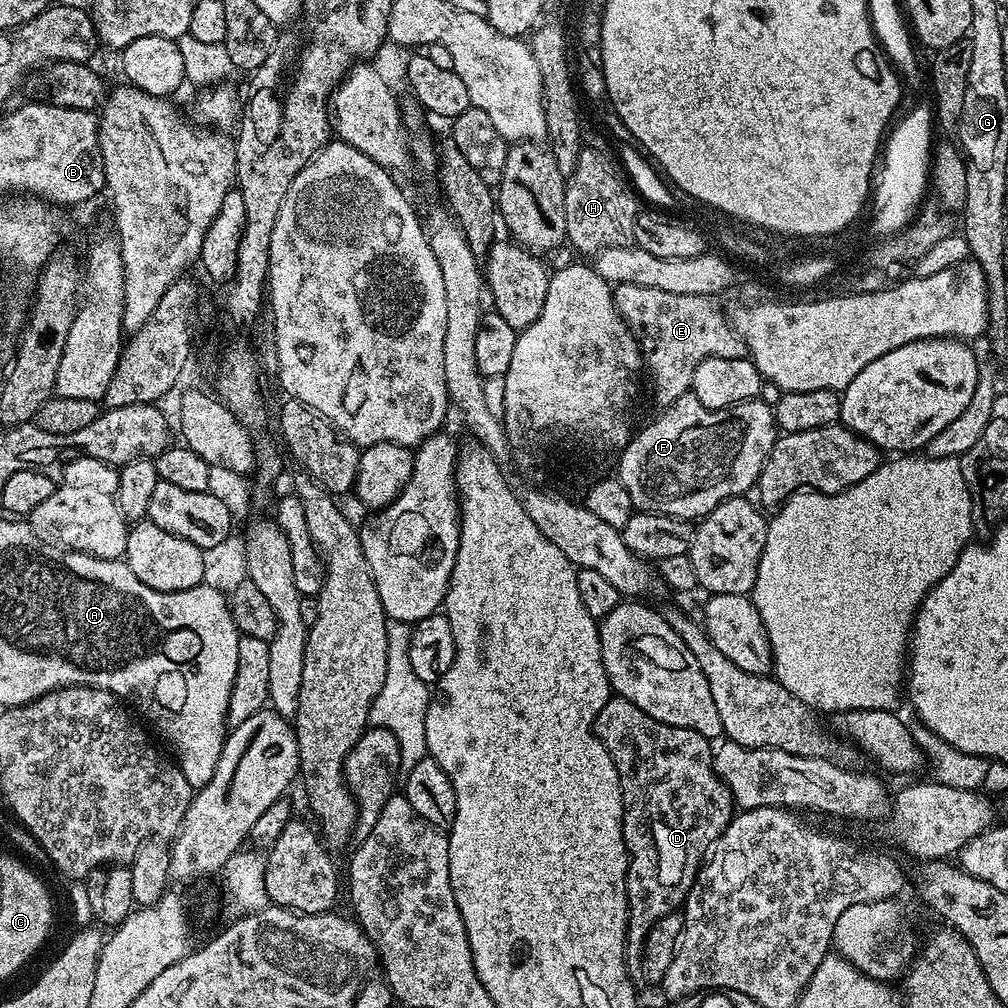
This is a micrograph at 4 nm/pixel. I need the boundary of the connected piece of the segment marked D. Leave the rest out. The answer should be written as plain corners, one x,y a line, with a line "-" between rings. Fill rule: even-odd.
615,694
609,695
606,706
602,706
602,710
598,710
594,731
596,737
602,742
602,746
606,746
606,750
618,770
620,789
624,795
624,844
628,848
628,925
626,926
624,957
629,978
632,979
633,984
640,986
644,984
642,954
646,946
646,936
650,934
650,926
654,926
654,922
658,922
658,918
666,918
666,914
677,911
683,905
688,891
692,889
692,883
696,880
696,875
700,873
700,865
704,863
708,853
711,852
716,839
724,833
726,826
732,821
734,801
732,791
720,781
720,775
716,772
713,741
708,740
702,734
698,734
694,730
670,726
666,722
658,722
658,718
650,718
650,714
646,714
646,710
638,710
638,706
634,706
634,702

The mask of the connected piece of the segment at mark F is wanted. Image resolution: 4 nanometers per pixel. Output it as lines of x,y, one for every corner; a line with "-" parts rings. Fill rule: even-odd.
694,395
678,398
663,409
657,420
637,431
619,453
618,475
626,494
630,494
633,509
638,512
657,512
678,520
699,521
731,496
744,496
756,487
762,466
778,438
776,413
773,405
759,398
743,400
729,408
707,408

